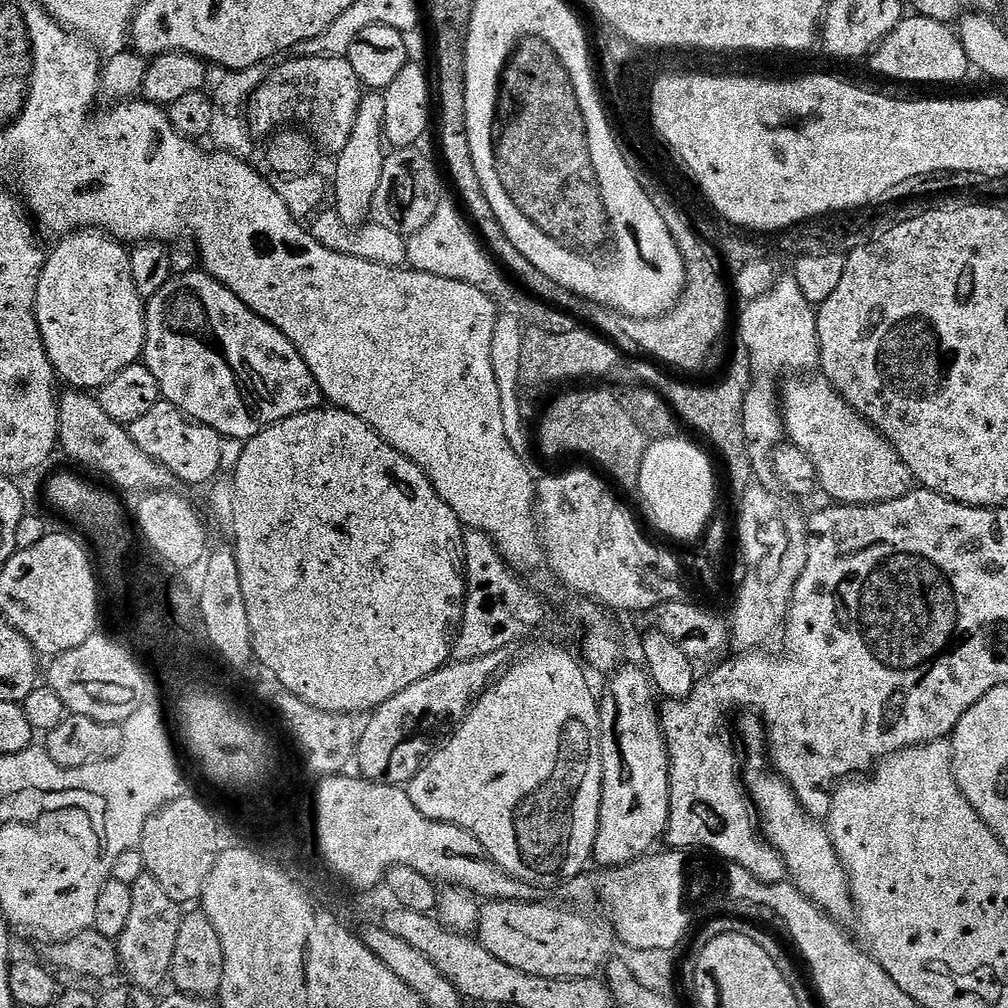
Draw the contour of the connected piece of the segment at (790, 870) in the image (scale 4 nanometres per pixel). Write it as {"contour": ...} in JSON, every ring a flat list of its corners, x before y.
{"contour":[[748,714,745,715,744,720,744,744,746,747,748,747,748,764,746,760,746,767,743,769,742,772,742,779,744,782,745,789,752,801,752,806,755,812,755,815,758,817,758,831,761,836,764,837,765,840,768,841,769,844,771,844,773,850,777,852,777,854,780,855,782,859,784,859,784,867,786,869,787,875,790,877,791,883,795,884,796,889,799,890,803,896,806,898,810,898,810,902,814,902,817,904,817,906,823,910,827,914,827,916,832,917,833,920,837,922,844,922,844,919,847,918,847,916,851,917,854,912,854,905,852,903,852,894,848,890,848,876,846,873,844,873,844,868,840,865,840,860,837,858,836,851,834,850,834,846,832,845,832,837,828,834,828,829,825,827,823,823,817,822,812,819,811,816,809,816,806,809,803,808,803,806,798,802,798,798,795,796,795,794,792,792,792,787,787,784,783,778,780,776,777,776,775,771,769,770,766,767,766,729,763,724,760,722,760,717,755,714]]}

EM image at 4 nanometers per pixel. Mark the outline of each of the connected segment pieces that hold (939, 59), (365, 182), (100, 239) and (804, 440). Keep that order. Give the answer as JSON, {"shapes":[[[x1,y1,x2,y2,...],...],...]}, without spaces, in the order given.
{"shapes":[[[915,14,905,15,898,27,876,45,871,53,871,60,872,68,878,75,889,76,892,80,905,80,908,84,956,84,970,72,966,50,959,35,949,25]],[[365,92,359,102,354,131,350,134,345,149,334,160,336,168,334,170,334,182,332,181,332,199,334,198,332,204,341,219,350,226,361,226,371,215,373,196,378,190,386,155,383,139,384,118,385,98,383,93]],[[100,230,69,232,61,240,44,261,36,291,36,321,57,377,76,390,99,390,143,357,146,304,130,278,129,249,121,241]],[[816,374,811,378,804,378,804,380,799,384,799,379,792,378,788,385,783,385,782,388,782,428,786,433,787,439,791,443,795,444,797,447,802,449,809,456,810,462,816,467,816,479,818,481,819,487,824,490,825,494,828,496,833,496,833,501,839,502,841,504,881,504,887,500,897,500,902,498,907,494,907,492,913,491,914,481,912,478,912,471,906,466,906,462,902,462,902,458,894,450,894,446,883,436,873,424,868,423,860,417,857,412,855,412,851,406,849,406,844,399,836,393,836,388,829,380,825,380,823,375]]]}

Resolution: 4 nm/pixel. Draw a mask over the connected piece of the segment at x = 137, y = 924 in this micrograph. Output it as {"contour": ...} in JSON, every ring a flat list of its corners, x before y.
{"contour":[[148,872,138,878,132,885,132,903,126,930,118,937,120,949,120,972,127,983,133,988,149,994,155,993,155,988,169,983,174,962,174,946,178,946,178,930,182,919,182,908,162,890,158,878]]}

